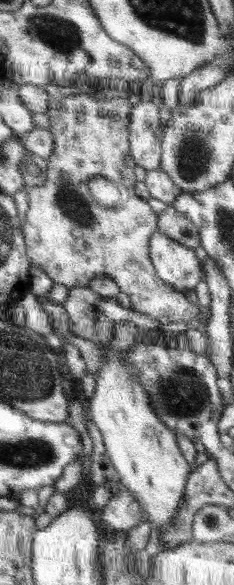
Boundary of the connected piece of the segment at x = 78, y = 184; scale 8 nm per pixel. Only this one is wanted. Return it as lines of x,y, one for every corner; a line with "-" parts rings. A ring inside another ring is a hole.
73,91
72,94
69,94
66,98
58,100
57,98
49,98
48,101
48,110
47,114
50,118
50,129
48,129
55,140
54,148
52,155
49,156
47,160
47,168
45,171
45,181
44,184
40,186
27,187
24,189
28,193
29,198
29,210
26,212
24,226
21,227
21,230
24,233
24,240
26,246
26,255
30,260
30,264
33,264
37,268
40,268
44,271
47,276
52,279
52,282
56,284
62,284
68,288
77,286
77,287
86,287
94,278
97,277
108,277
111,280
114,280
119,286
120,292
127,294
130,297
132,302
130,309
150,315
152,319
156,319
161,326
164,324
170,324
170,322
184,322
189,328
200,330
202,334
207,332
207,324
201,321
201,318
198,318
200,312
198,312
198,305
191,304
186,299
184,293
176,292
175,288
170,287
168,284
165,284
156,274
155,269
150,261
149,256
149,242
152,238
152,234
157,232
157,213
152,210
148,203
142,199
140,196
137,196
134,193
134,184
136,184
136,177
134,175
134,168
137,164
131,157
131,152
129,149
129,124
130,124
130,115
131,115
131,104
127,98
112,98
106,99
99,97
97,95
89,95
86,93
80,93
78,91
-
92,178
105,178
113,182
113,184
118,188
120,193
120,198
118,203
114,207
104,207
98,204
94,197
90,194
88,189
88,181

